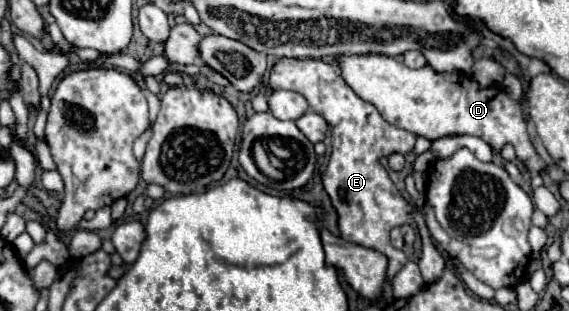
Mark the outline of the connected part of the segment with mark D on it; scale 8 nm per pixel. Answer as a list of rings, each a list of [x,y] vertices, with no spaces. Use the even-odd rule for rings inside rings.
[[[362,54],[362,56],[340,56],[338,64],[342,68],[342,76],[348,82],[348,86],[366,102],[374,104],[382,118],[390,122],[392,126],[398,126],[402,130],[412,132],[414,136],[424,136],[428,140],[436,140],[440,136],[454,136],[454,134],[470,134],[478,136],[488,146],[492,146],[494,152],[500,152],[504,144],[512,144],[516,148],[518,160],[524,164],[528,172],[544,172],[546,162],[538,156],[532,138],[528,134],[528,122],[524,116],[524,110],[518,100],[512,100],[510,94],[500,88],[500,86],[488,86],[482,88],[478,82],[472,78],[466,78],[464,74],[444,74],[432,70],[432,66],[422,66],[422,68],[408,68],[400,60],[382,56],[382,54]]]

